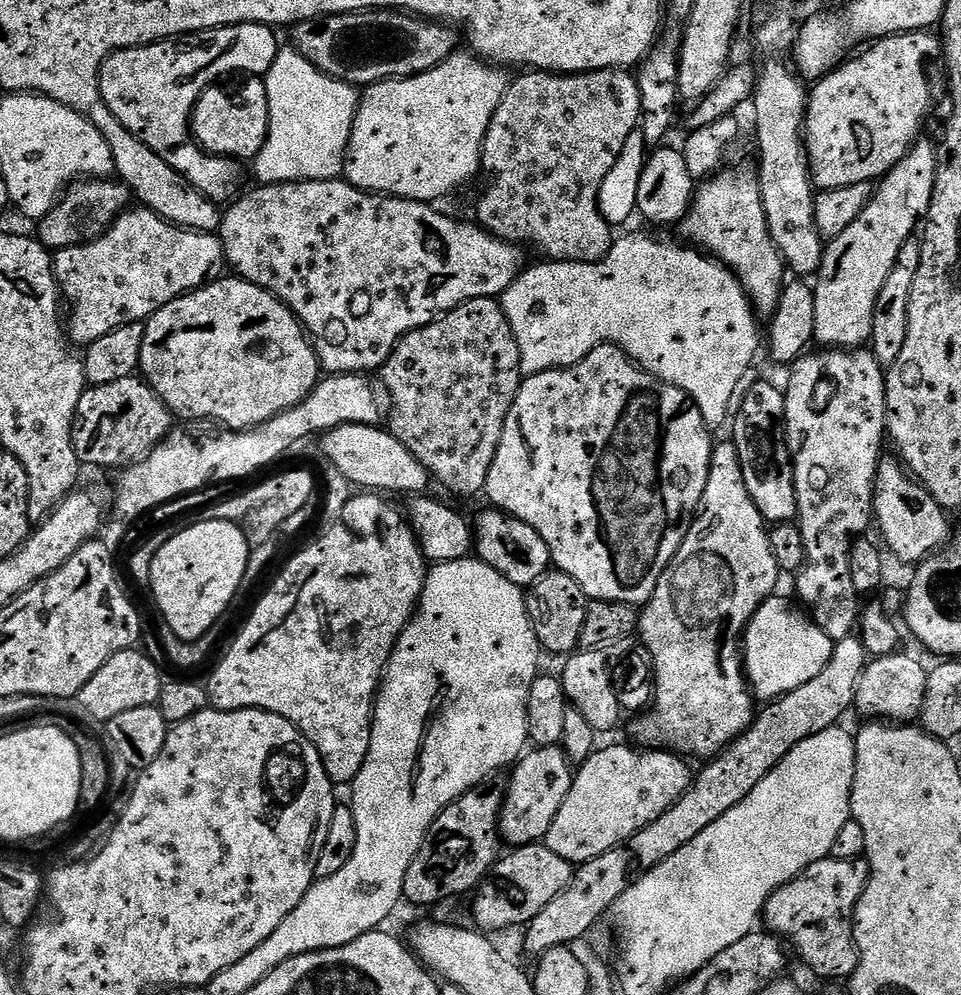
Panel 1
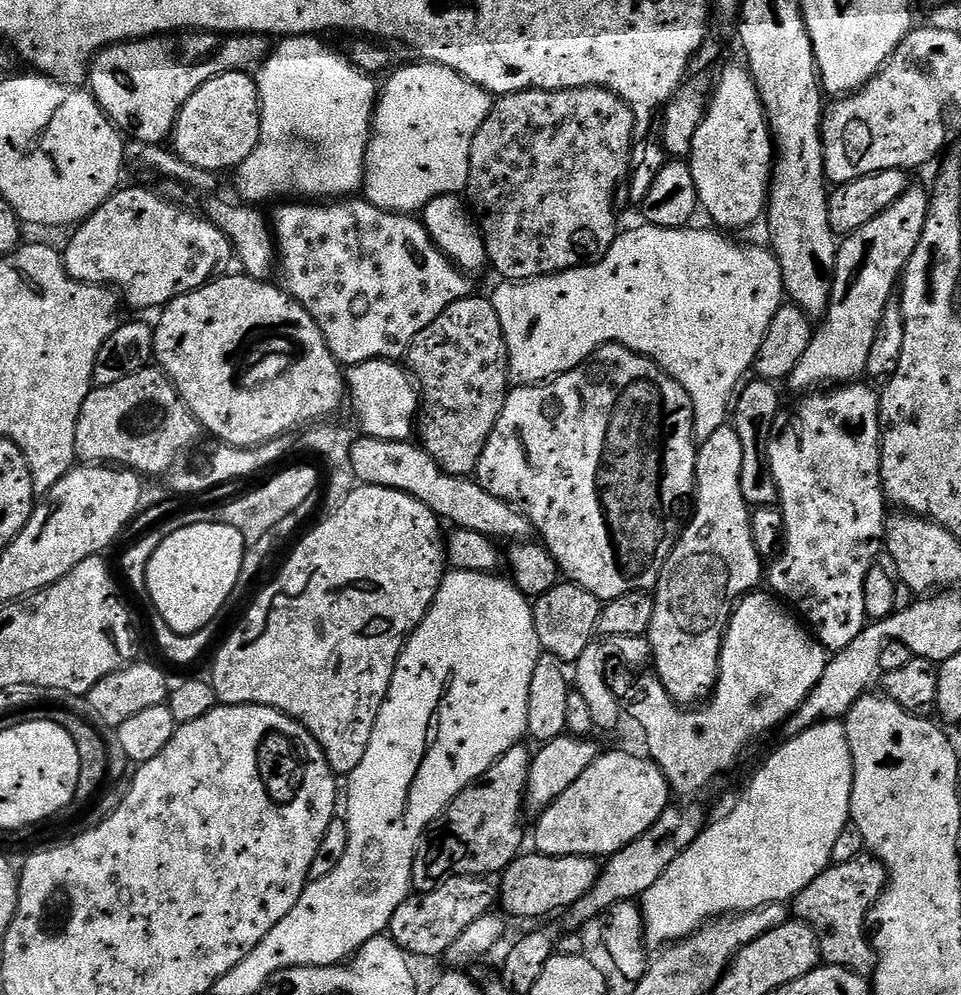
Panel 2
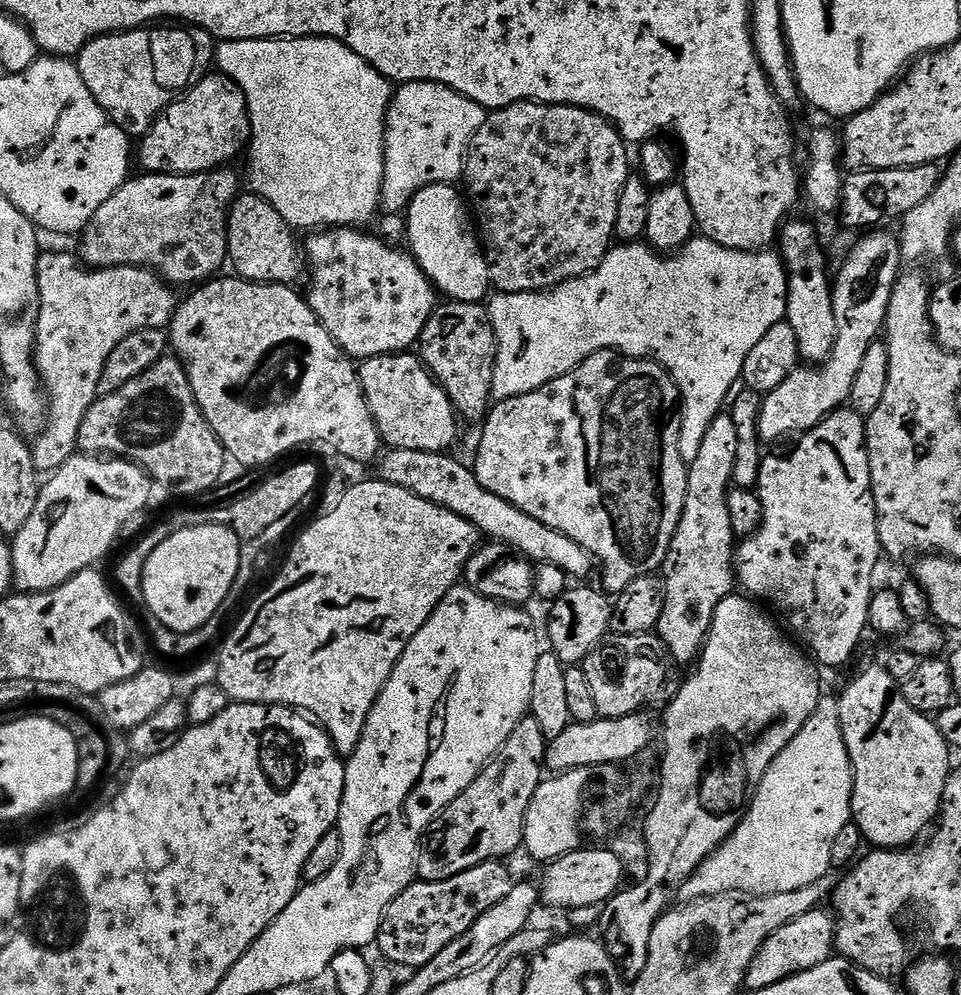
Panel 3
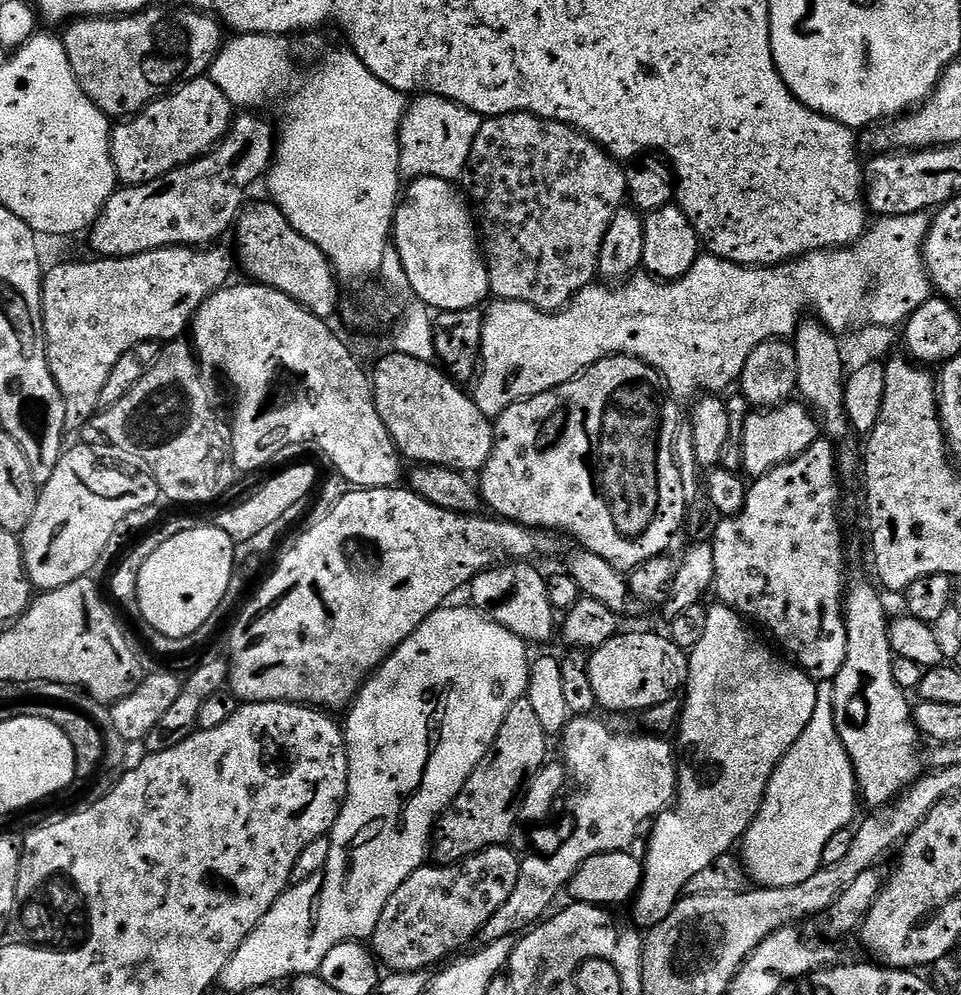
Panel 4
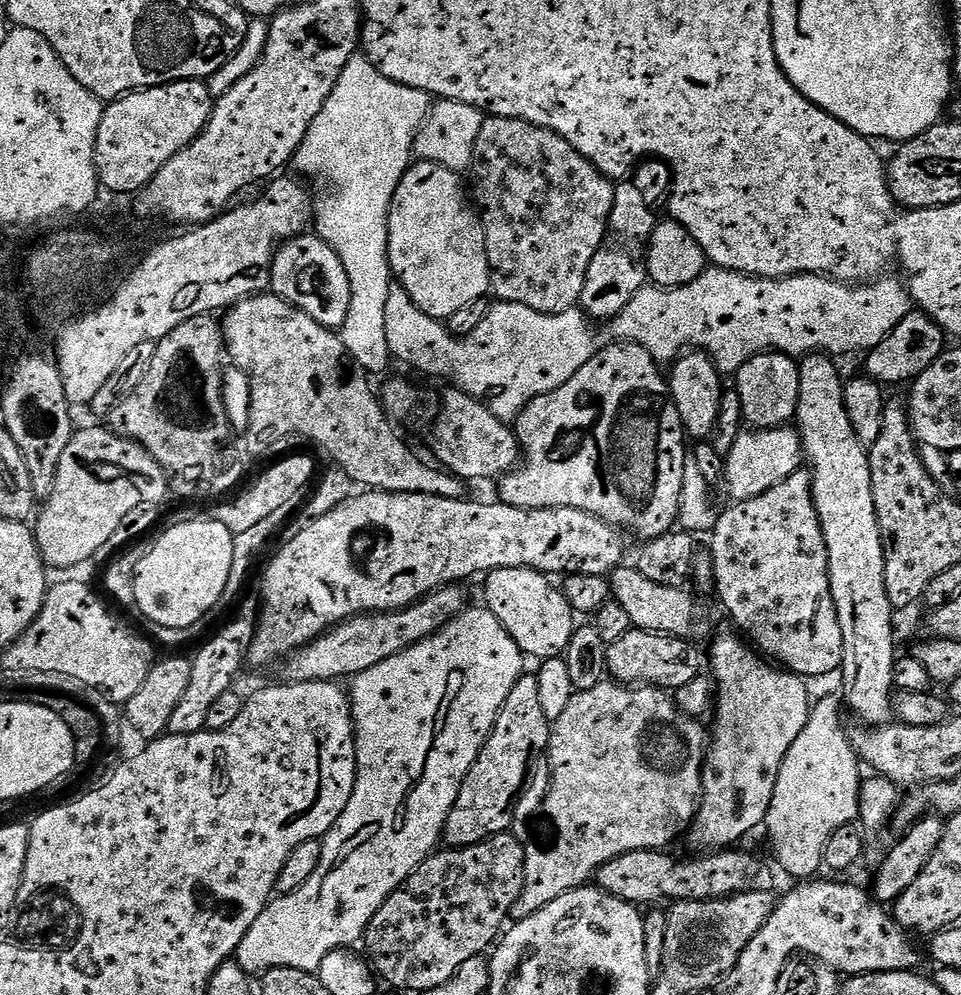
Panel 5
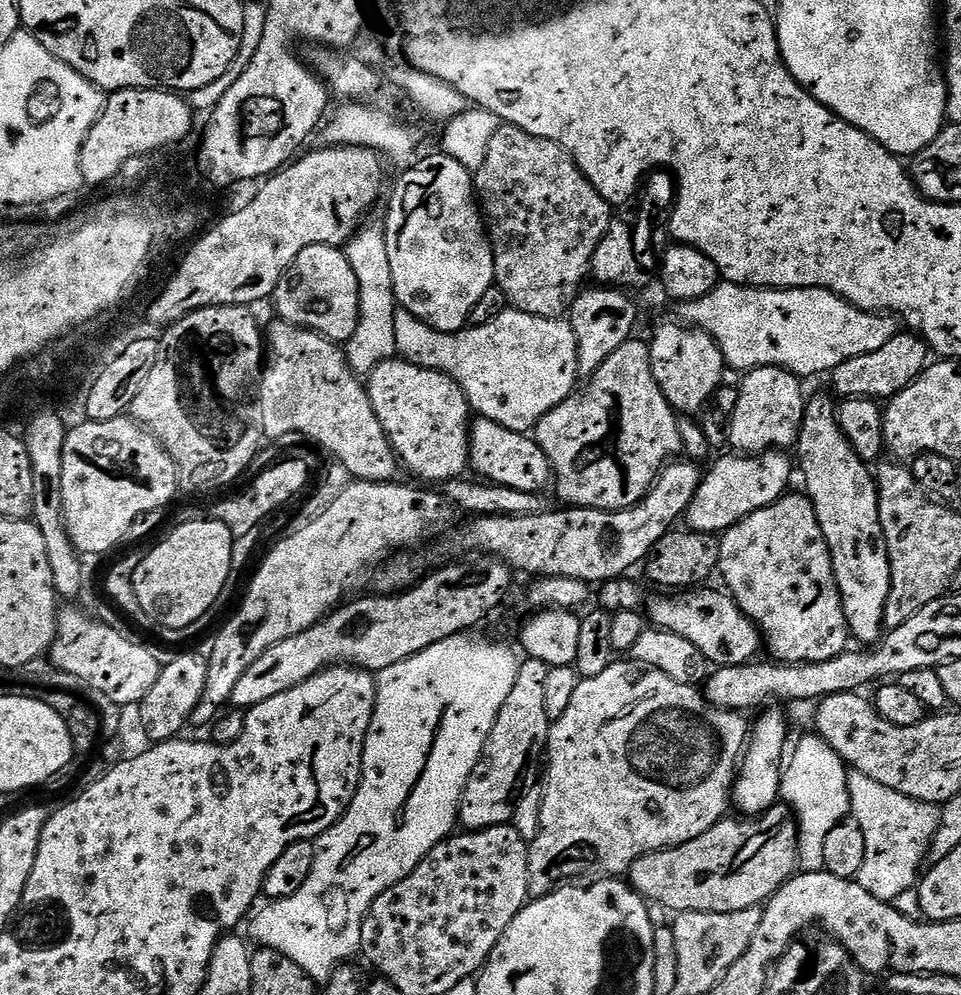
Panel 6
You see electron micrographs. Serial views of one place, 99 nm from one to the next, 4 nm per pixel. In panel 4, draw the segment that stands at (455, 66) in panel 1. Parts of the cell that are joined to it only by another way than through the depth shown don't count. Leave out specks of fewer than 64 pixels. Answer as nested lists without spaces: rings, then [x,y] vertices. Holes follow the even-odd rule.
[[[420,94],[407,105],[400,124],[400,175],[409,181],[423,176],[453,182],[465,175],[474,138],[478,138],[482,118],[474,110],[444,96]]]

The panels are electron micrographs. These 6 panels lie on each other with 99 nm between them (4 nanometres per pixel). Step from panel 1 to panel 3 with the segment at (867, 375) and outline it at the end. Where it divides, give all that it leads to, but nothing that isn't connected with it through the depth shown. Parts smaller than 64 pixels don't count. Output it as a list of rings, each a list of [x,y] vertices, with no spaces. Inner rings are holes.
[[[845,406],[803,433],[795,444],[796,449],[789,456],[768,454],[764,457],[756,483],[764,523],[755,536],[747,537],[737,547],[736,578],[749,597],[765,605],[773,604],[778,611],[784,612],[787,627],[796,631],[795,639],[811,653],[817,665],[840,668],[855,654],[864,632],[869,631],[872,579],[882,557],[870,478],[870,454],[866,448],[865,417]]]

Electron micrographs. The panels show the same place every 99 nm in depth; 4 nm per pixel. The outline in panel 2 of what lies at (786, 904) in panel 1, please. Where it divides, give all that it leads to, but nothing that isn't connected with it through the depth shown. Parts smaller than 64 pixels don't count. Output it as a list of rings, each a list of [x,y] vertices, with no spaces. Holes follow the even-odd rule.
[[[871,854],[850,858],[845,864],[832,864],[825,868],[806,890],[797,894],[794,916],[797,921],[811,924],[820,943],[820,955],[824,964],[849,968],[865,978],[876,970],[876,949],[866,931],[868,912],[884,892],[888,872],[884,863]]]

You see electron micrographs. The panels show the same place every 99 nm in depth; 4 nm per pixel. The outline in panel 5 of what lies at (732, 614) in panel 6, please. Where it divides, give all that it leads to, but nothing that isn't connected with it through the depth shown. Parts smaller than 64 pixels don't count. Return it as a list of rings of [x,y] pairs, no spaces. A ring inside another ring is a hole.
[[[621,566],[611,573],[612,597],[615,603],[626,610],[633,629],[637,632],[657,632],[659,636],[678,636],[681,638],[697,638],[711,630],[708,612],[688,593],[687,587],[658,586],[658,582],[650,582],[646,574],[642,574],[635,566]]]

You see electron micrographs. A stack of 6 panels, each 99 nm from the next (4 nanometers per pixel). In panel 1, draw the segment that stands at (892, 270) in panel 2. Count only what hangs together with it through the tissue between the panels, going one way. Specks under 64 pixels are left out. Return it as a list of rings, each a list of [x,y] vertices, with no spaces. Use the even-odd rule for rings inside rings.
[[[917,139],[911,150],[875,185],[862,214],[858,214],[858,218],[854,218],[854,222],[838,234],[838,238],[827,241],[820,270],[814,280],[814,334],[815,343],[821,349],[855,350],[865,347],[872,339],[874,305],[878,303],[878,294],[882,294],[882,286],[886,286],[886,278],[890,278],[890,270],[894,270],[902,246],[913,239],[918,225],[928,213],[930,194],[934,194],[936,145],[931,139],[924,139]]]

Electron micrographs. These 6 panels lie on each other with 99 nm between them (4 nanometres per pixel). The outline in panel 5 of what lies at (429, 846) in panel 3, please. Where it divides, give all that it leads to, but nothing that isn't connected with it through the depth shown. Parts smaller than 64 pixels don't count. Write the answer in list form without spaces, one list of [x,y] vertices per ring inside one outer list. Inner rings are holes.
[[[525,674],[506,694],[506,702],[494,722],[488,741],[482,746],[470,774],[458,790],[458,798],[444,823],[443,843],[448,848],[474,846],[509,831],[517,823],[518,802],[528,782],[528,771],[537,755],[548,747],[552,729],[546,714],[542,714],[542,701],[538,694],[535,675]]]

